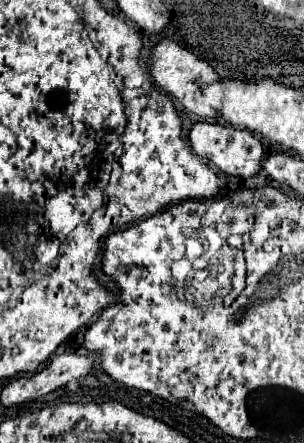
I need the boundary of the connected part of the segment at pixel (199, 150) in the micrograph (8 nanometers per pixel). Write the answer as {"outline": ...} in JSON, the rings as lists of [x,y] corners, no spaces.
{"outline":[[[196,122],[190,128],[188,134],[192,150],[200,156],[210,160],[214,166],[218,166],[222,172],[230,176],[240,176],[240,178],[250,178],[258,174],[262,168],[262,158],[264,158],[264,148],[260,140],[256,140],[248,130],[234,128],[230,124],[220,124],[220,122]]]}

